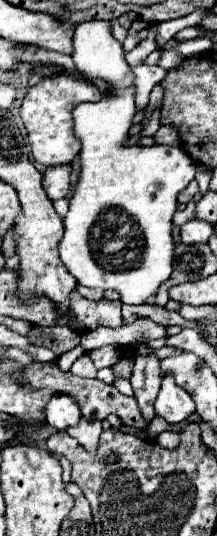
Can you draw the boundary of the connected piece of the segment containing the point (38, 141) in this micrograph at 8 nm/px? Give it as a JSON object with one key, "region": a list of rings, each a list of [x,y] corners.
{"region":[[[57,75],[49,79],[41,79],[23,99],[21,119],[27,129],[29,145],[33,159],[45,167],[49,165],[67,165],[81,151],[81,141],[73,135],[73,117],[71,111],[77,103],[97,101],[101,99],[101,91],[85,79],[75,79],[73,75]]]}

